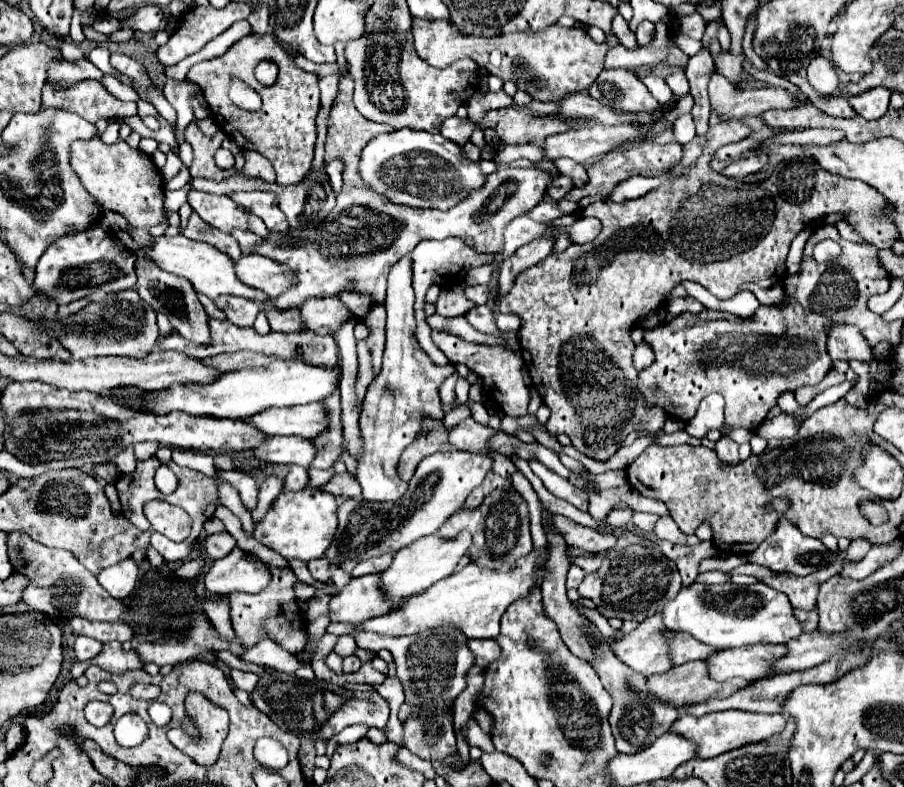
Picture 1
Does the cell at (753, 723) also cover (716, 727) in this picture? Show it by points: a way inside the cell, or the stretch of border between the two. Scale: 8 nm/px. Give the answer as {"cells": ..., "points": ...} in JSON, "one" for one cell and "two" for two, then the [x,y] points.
{"cells":"one","points":[[734,720]]}

